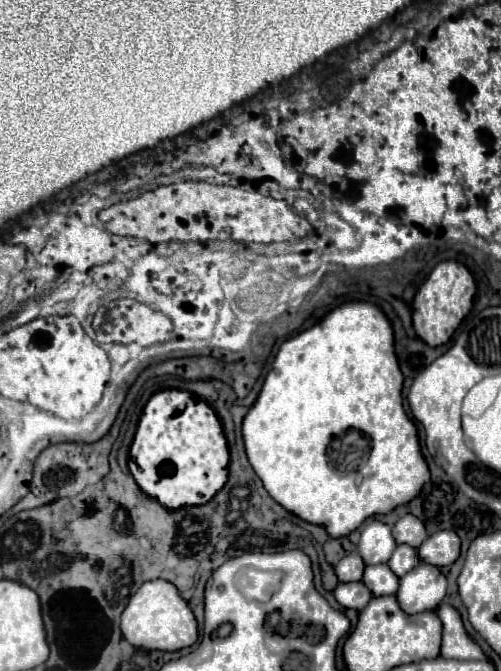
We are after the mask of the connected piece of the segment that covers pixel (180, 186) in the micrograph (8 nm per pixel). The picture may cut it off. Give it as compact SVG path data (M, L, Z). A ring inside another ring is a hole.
M177 182L145 192L129 202L119 202L99 212L107 232L133 236L151 244L159 242L207 242L207 240L243 240L243 242L289 242L307 236L311 224L295 214L285 200L245 192L233 186L209 182Z

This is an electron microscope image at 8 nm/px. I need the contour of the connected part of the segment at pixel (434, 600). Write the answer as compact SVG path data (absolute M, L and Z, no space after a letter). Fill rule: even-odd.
M419 564L401 578L397 600L407 614L435 610L447 590L447 578L437 566Z

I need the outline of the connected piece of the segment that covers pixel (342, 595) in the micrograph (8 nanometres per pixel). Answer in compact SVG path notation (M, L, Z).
M351 582L351 584L339 584L335 588L335 598L341 606L363 610L367 602L371 600L371 590L363 582Z

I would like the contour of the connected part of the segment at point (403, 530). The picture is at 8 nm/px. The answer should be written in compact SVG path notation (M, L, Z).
M407 514L401 520L397 520L397 524L393 526L393 536L397 544L409 544L413 548L419 548L419 544L427 538L427 532L417 516Z

